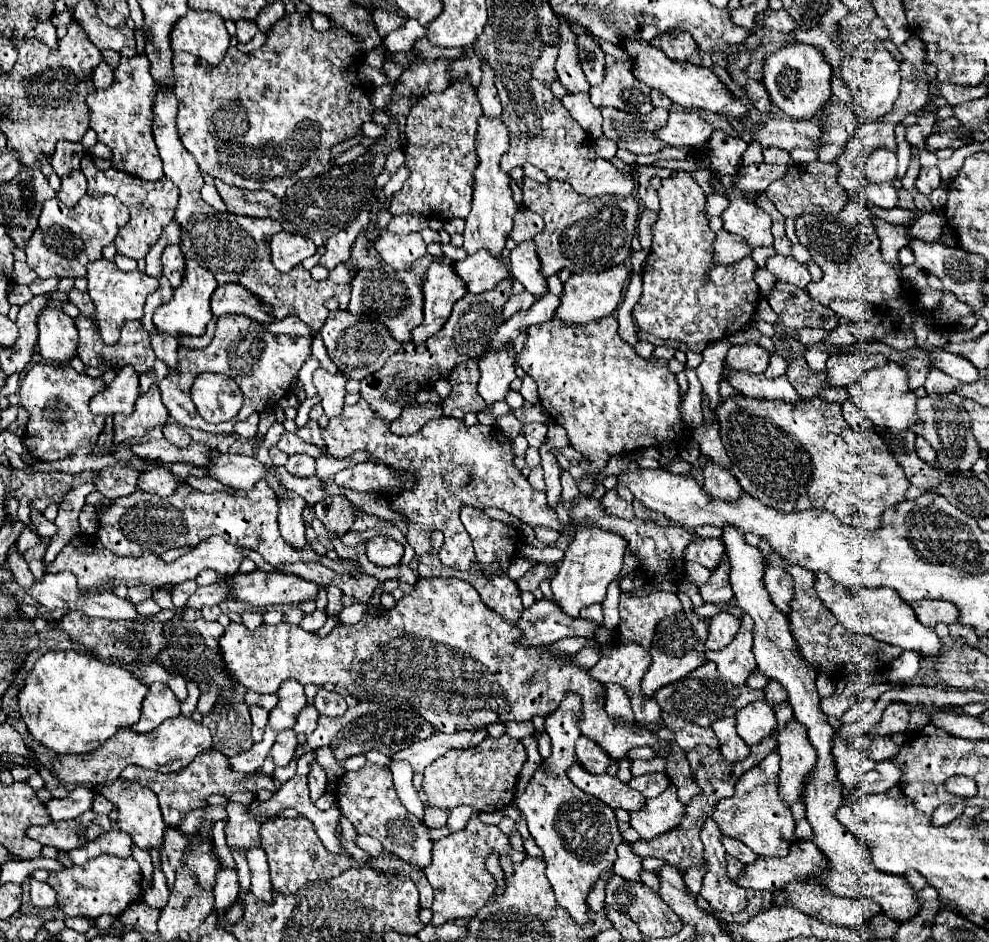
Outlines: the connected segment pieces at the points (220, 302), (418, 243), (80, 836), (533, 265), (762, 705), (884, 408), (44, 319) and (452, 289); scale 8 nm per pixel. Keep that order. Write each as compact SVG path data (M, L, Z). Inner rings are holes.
M237 283L219 285L213 291L211 313L215 317L225 315L225 313L241 313L241 315L247 315L247 317L251 317L255 321L261 321L265 325L273 321L269 311L245 287L239 287Z
M383 231L375 239L375 249L377 255L395 267L397 271L405 271L413 265L415 259L425 255L425 241L421 239L419 233L413 235L393 235L389 231Z
M85 811L77 819L69 819L61 823L53 821L41 827L29 827L25 835L29 835L29 839L39 841L41 845L49 845L59 851L71 851L83 847L89 841L95 841L99 835L105 835L109 829L111 829L111 821L107 815Z
M533 241L519 243L509 257L511 275L523 283L525 291L541 297L547 293L547 277L541 275L541 261L537 259L537 247Z
M767 701L749 703L749 707L743 707L735 715L737 719L737 735L747 745L757 745L765 735L771 735L777 727L775 711Z
M889 361L885 367L875 367L869 373L865 373L861 379L857 379L857 383L853 383L847 393L849 393L849 401L863 411L873 425L881 425L887 427L891 431L903 431L903 429L911 429L911 425L919 423L919 415L915 409L915 393L907 387L907 373L895 365L893 361Z
M43 307L37 317L37 347L45 361L69 363L77 351L77 329L59 307Z
M441 255L427 269L423 283L425 293L425 321L413 329L413 343L421 343L435 335L451 315L453 303L467 293L461 277L453 271L453 259Z

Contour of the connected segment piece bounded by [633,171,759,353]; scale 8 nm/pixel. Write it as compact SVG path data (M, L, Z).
M675 171L673 175L665 177L659 189L659 199L661 211L657 223L653 225L653 249L643 269L643 293L633 309L633 317L641 331L665 341L681 341L691 351L701 353L709 343L717 339L727 339L751 323L759 297L759 287L753 281L757 265L751 257L731 265L713 265L715 233L707 225L709 219L705 215L705 193L689 173Z

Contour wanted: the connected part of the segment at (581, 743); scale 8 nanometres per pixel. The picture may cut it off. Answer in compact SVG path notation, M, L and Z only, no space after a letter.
M581 737L577 741L577 761L581 763L581 767L585 767L591 773L605 773L609 761L609 755L605 755L605 751L597 749L593 741Z

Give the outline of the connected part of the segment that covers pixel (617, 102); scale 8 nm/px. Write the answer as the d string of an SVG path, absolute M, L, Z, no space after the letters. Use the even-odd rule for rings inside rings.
M615 61L605 69L605 79L589 89L595 107L615 107L629 113L651 113L651 89L637 81L627 61Z

